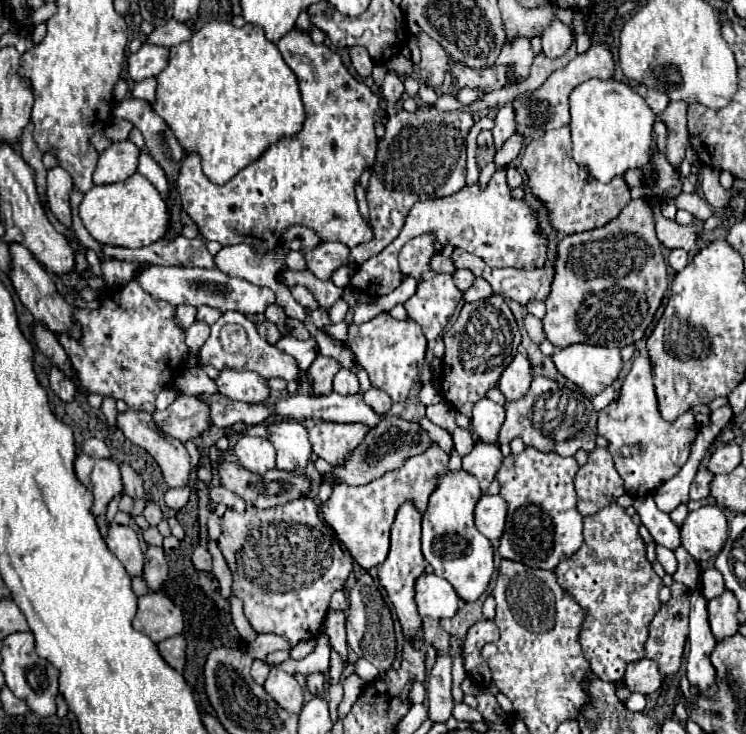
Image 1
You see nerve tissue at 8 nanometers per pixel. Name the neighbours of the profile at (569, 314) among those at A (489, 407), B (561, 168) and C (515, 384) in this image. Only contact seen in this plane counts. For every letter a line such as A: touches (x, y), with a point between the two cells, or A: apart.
A: apart
B: touches (600, 226)
C: apart

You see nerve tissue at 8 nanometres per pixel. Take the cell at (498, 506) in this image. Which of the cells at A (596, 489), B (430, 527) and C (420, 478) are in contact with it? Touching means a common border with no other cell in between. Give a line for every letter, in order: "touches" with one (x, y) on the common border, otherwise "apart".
A: apart
B: touches (477, 527)
C: apart

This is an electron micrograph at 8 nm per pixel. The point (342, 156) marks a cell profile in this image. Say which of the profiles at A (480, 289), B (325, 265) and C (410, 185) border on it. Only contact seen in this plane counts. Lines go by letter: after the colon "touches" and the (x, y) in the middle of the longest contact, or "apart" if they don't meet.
A: apart
B: touches (337, 242)
C: touches (372, 233)

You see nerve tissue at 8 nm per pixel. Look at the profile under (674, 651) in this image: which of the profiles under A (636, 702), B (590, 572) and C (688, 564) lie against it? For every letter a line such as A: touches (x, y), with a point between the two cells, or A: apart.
A: apart
B: touches (648, 630)
C: touches (683, 584)

